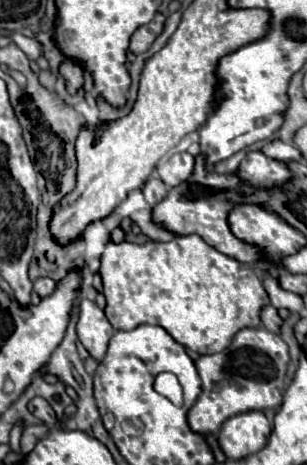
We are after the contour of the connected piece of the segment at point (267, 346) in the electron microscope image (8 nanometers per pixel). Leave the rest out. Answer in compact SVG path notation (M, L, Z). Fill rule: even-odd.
M243 329L235 335L235 339L231 341L231 345L221 351L221 353L213 353L213 355L201 355L195 365L197 365L197 371L199 371L199 377L203 381L203 391L199 395L199 399L195 401L195 405L191 407L189 411L189 427L195 431L195 433L201 433L201 435L207 435L207 433L217 433L221 423L225 419L229 419L231 415L237 415L237 413L245 413L245 411L263 411L267 407L273 407L277 409L283 401L283 391L285 391L285 369L287 369L287 363L289 363L289 349L287 349L287 343L267 331L267 329Z

